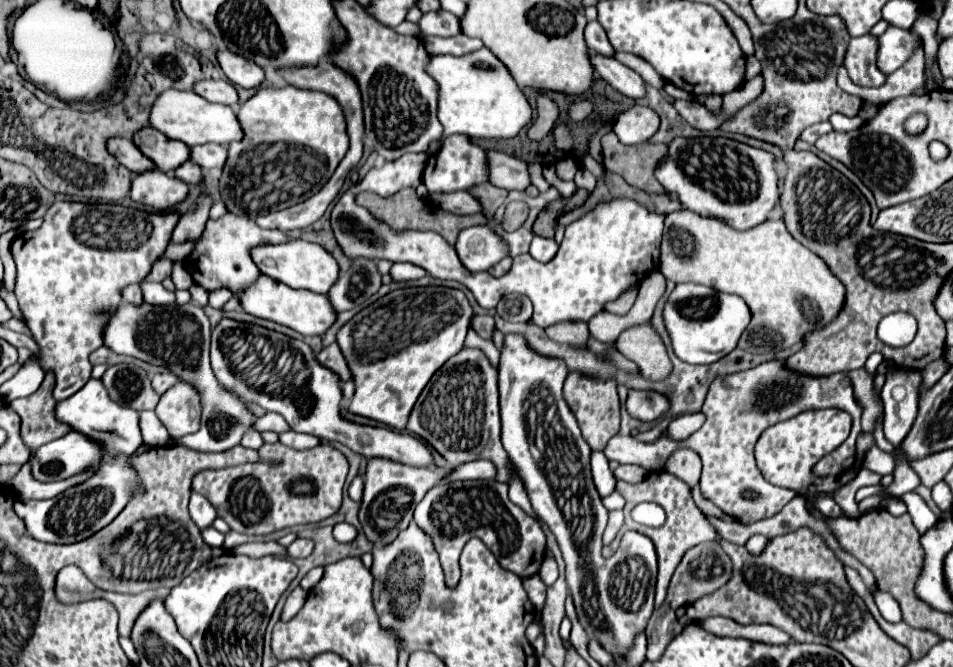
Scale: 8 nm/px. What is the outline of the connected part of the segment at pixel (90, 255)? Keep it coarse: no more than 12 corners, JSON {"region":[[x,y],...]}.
{"region":[[54,202],[16,236],[14,294],[56,400],[178,212]]}

